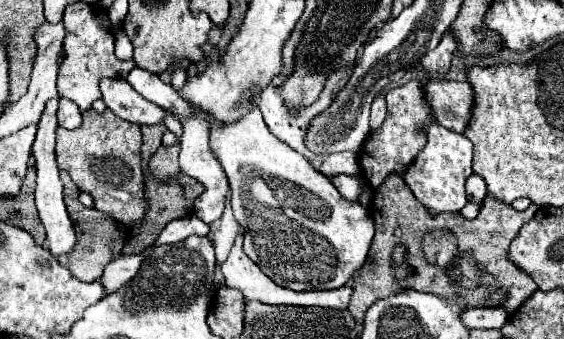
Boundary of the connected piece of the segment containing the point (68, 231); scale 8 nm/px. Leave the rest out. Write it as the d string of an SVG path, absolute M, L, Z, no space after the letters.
M48 101L46 103L46 109L40 117L40 123L38 123L38 133L36 133L36 141L34 141L34 159L36 159L36 171L38 171L38 179L36 179L36 209L38 209L38 215L40 215L40 221L46 229L46 239L50 243L50 251L54 257L62 255L62 253L68 253L74 243L76 243L76 235L74 235L74 223L66 211L66 205L64 205L64 197L62 197L62 181L60 181L60 175L58 175L58 165L56 165L56 153L54 153L54 147L56 147L56 127L58 127L58 121L56 121L56 111L58 111L58 101Z

